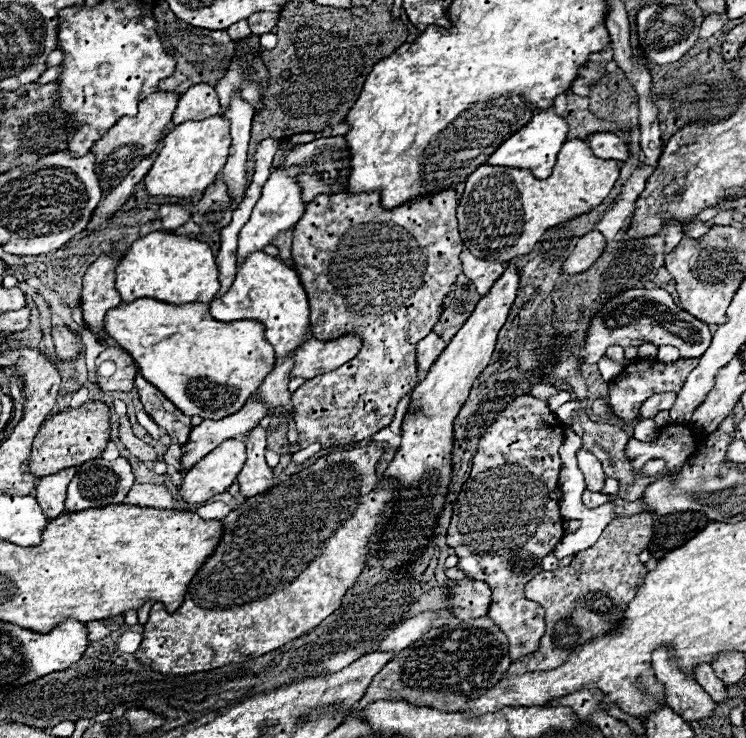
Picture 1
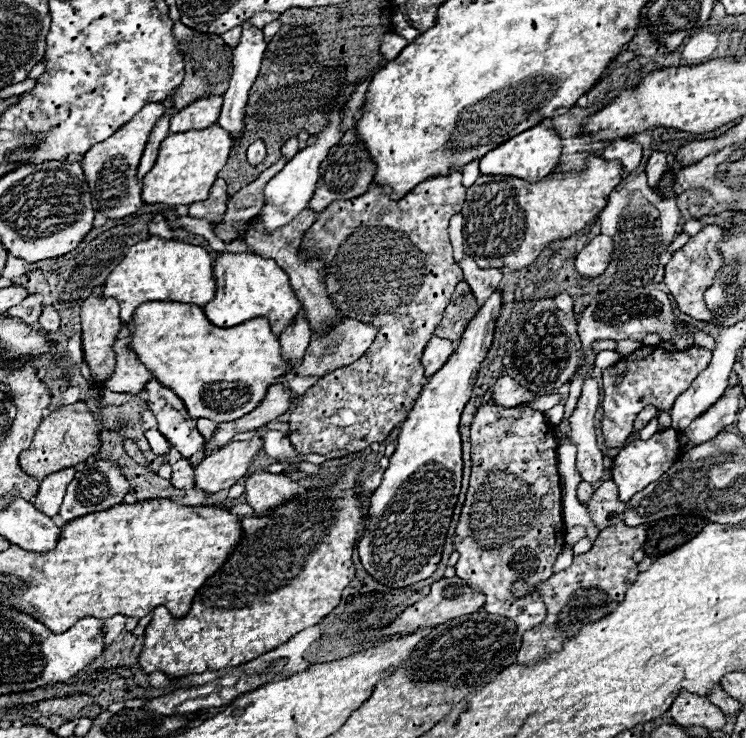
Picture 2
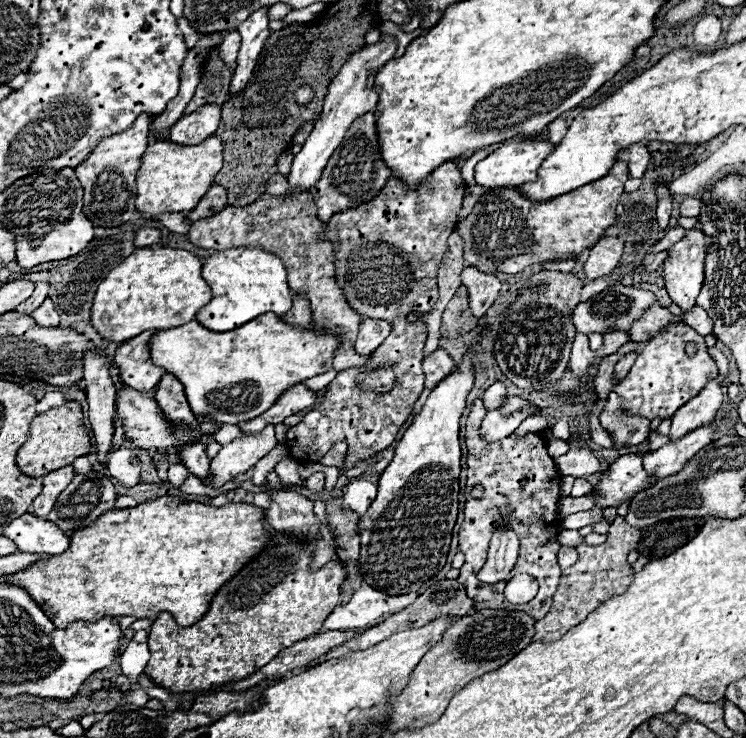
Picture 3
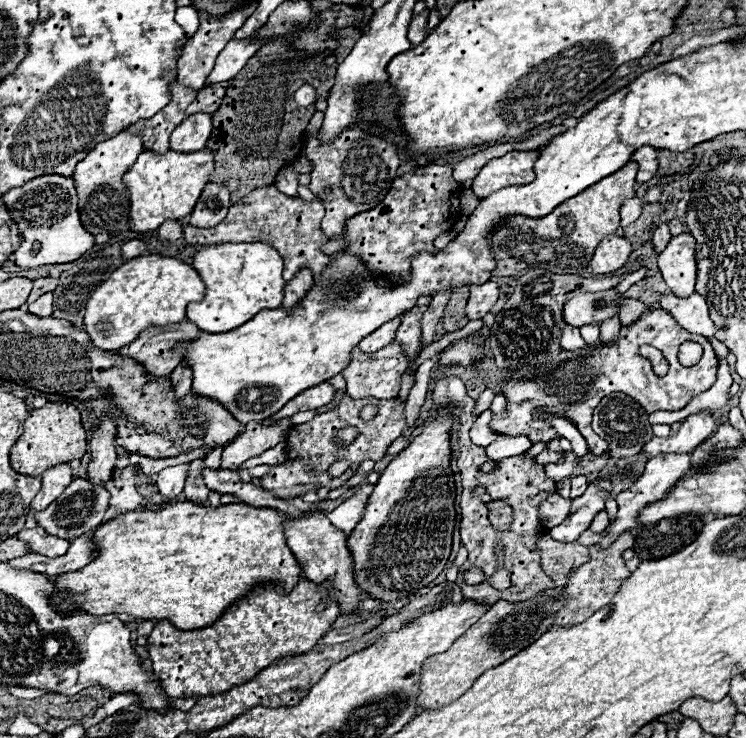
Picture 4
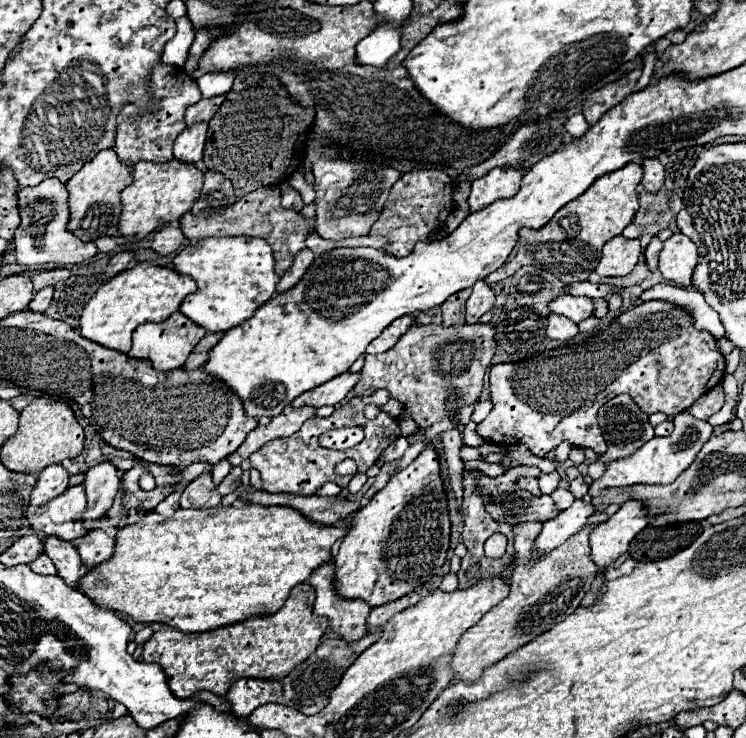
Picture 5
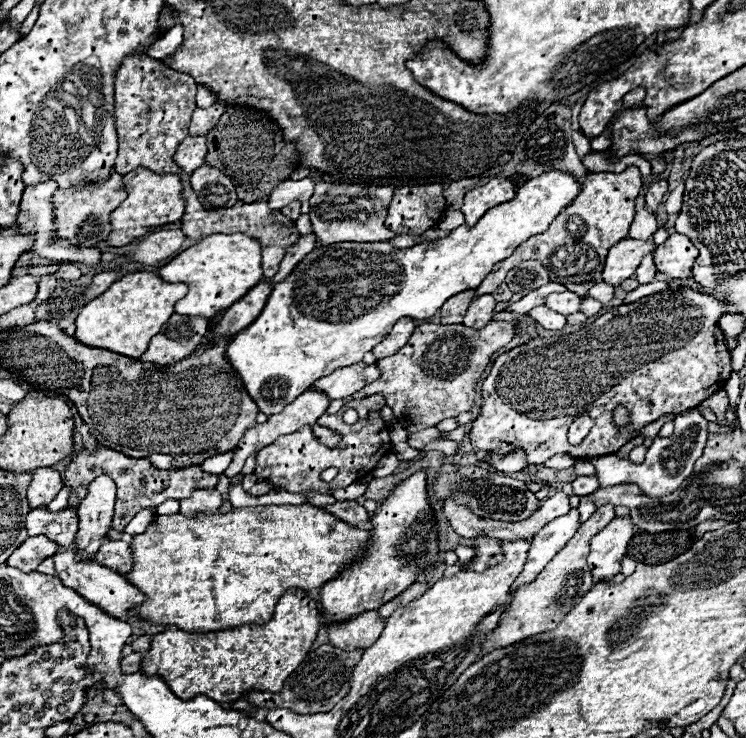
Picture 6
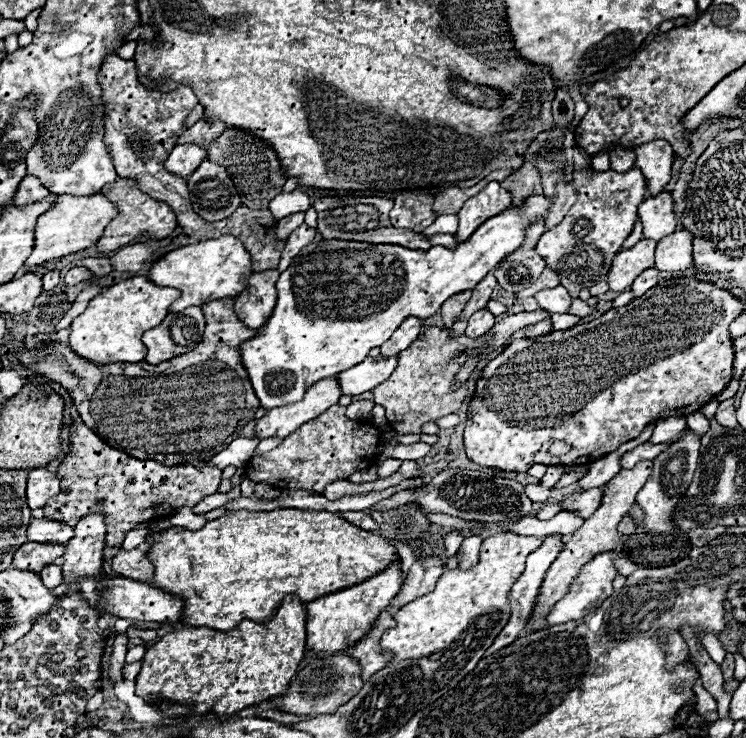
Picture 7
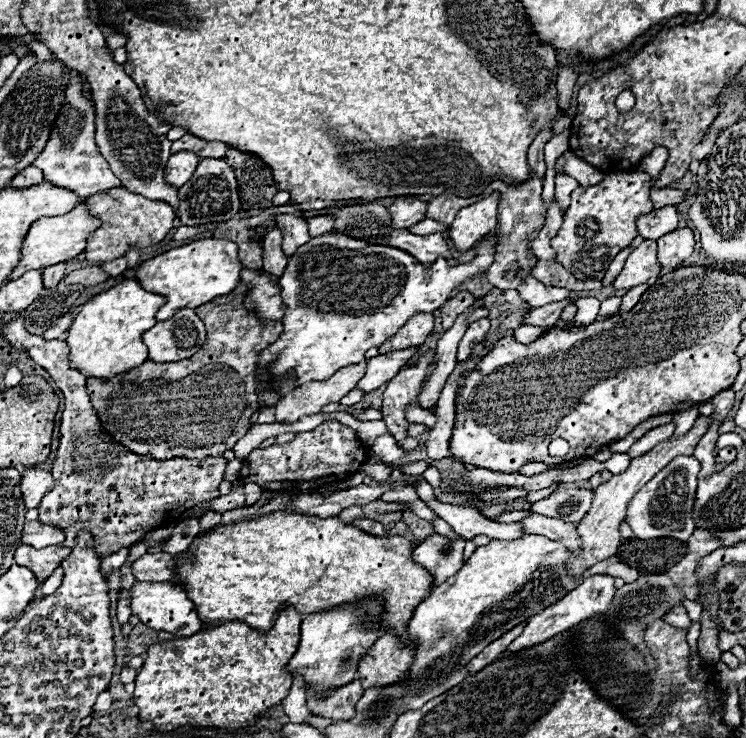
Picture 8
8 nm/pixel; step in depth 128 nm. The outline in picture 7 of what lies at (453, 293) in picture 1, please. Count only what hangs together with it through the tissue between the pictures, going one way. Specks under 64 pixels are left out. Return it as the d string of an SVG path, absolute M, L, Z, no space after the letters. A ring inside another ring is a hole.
M460 292L460 294L452 296L450 300L446 300L442 304L440 314L442 314L442 320L444 320L444 328L450 328L458 320L458 316L464 310L464 304L468 302L470 296L472 296L472 292Z

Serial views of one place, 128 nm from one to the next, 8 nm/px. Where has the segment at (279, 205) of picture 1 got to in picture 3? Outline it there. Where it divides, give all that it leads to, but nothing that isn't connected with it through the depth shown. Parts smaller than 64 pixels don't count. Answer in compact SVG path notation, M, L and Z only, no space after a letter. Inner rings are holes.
M380 38L378 44L362 48L362 52L356 52L350 56L348 64L344 64L344 68L340 70L340 76L336 76L336 80L332 80L328 94L324 98L324 110L320 114L320 120L314 124L314 130L310 132L308 140L304 142L302 150L294 156L290 174L286 176L288 184L294 188L298 186L296 192L284 194L284 196L294 196L300 192L308 192L322 176L324 166L328 164L328 158L332 156L332 152L336 150L336 146L340 146L348 126L352 124L352 120L356 120L356 116L362 116L364 112L372 110L378 102L378 88L374 90L366 90L366 76L370 70L378 70L382 64L386 64L396 52L396 40L394 38Z

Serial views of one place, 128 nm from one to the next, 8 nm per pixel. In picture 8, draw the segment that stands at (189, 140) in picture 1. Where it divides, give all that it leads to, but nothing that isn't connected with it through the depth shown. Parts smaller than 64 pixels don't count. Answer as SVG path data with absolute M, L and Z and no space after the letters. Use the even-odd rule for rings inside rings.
M124 186L94 194L86 200L86 204L94 216L100 216L100 220L104 220L104 224L90 236L88 248L84 250L86 260L96 266L124 256L130 248L144 248L162 242L166 234L174 228L174 220L176 220L176 214L170 204L148 200L140 194L128 192Z

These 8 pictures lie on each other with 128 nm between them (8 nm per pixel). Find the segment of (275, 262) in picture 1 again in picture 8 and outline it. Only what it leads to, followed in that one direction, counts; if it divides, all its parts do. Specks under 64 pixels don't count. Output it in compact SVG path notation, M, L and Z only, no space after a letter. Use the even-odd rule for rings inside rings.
M204 238L186 246L172 248L156 258L142 262L136 278L148 292L166 296L168 302L164 304L162 312L156 314L156 318L162 322L172 318L180 308L198 308L200 304L206 304L216 296L230 294L240 284L242 268L244 266L238 258L238 246L234 242Z

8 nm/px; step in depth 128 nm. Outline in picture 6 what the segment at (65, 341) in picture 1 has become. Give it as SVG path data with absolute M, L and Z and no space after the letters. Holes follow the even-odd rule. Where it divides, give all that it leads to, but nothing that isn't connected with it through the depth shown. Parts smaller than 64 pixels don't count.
M42 276L40 282L38 282L38 286L40 286L40 290L38 290L34 302L36 304L42 304L42 302L46 302L52 296L52 292L56 288L56 278L54 276Z

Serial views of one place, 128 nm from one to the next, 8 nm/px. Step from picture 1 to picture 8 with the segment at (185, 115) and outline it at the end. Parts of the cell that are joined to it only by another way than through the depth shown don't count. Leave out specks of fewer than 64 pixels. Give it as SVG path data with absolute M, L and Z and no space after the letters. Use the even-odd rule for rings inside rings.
M180 150L180 152L172 154L166 164L166 170L164 170L168 184L178 184L178 186L186 184L192 178L198 162L200 162L200 158L188 150Z

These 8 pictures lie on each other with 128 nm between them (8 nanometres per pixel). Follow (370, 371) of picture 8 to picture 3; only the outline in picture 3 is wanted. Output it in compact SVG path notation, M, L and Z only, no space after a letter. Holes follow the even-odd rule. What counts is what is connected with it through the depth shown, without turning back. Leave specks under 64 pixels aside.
M296 384L288 390L284 390L284 394L280 394L280 398L262 416L256 416L256 418L244 422L240 430L242 432L260 432L268 424L280 424L286 416L292 416L292 414L312 406L316 400L318 400L316 392L308 390L304 384Z

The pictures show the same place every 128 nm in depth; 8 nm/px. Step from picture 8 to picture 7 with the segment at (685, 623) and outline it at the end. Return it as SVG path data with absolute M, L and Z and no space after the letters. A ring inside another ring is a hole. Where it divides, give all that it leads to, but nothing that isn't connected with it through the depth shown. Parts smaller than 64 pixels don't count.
M682 628L682 636L690 646L690 654L698 658L698 670L702 674L702 684L714 696L714 700L718 702L720 718L726 718L728 716L730 694L724 690L724 678L722 678L720 666L716 662L712 662L710 656L704 650L698 650L698 642L692 638L692 628Z

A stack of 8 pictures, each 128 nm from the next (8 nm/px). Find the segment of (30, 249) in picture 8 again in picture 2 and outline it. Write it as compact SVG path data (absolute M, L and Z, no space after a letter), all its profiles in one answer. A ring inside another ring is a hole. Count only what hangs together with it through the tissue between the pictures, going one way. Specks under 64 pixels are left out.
M148 102L128 124L124 124L104 142L94 144L84 154L82 164L84 164L86 180L92 188L94 210L104 210L108 218L124 218L128 214L138 212L144 206L140 200L140 186L136 182L136 164L140 162L140 156L148 142L148 134L152 132L154 124L162 118L166 110L168 108L164 102Z

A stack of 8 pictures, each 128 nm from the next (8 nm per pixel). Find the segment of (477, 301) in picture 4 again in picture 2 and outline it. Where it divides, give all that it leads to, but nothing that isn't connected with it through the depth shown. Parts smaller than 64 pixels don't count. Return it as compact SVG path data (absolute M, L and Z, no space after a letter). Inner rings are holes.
M466 256L460 262L460 268L464 270L464 280L470 284L478 304L482 306L492 292L496 292L500 280L502 280L502 270L500 268L480 268L470 256Z

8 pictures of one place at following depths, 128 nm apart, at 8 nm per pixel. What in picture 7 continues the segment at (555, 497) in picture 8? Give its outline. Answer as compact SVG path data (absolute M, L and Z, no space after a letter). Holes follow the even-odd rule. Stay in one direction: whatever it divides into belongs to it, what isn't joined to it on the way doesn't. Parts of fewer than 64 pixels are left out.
M590 488L586 492L576 492L576 494L566 496L566 500L562 500L562 506L566 510L578 512L582 518L588 518L596 512L596 508L600 508L602 496L604 496L602 488Z

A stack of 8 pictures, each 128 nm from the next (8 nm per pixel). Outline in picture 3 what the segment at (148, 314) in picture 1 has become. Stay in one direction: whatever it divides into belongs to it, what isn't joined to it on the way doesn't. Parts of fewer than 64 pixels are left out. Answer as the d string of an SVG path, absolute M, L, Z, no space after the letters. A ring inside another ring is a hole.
M264 314L232 332L212 332L198 320L158 330L150 338L150 354L156 366L182 382L188 404L198 418L240 424L260 416L290 386L330 370L338 344L338 336L292 328L282 318Z

